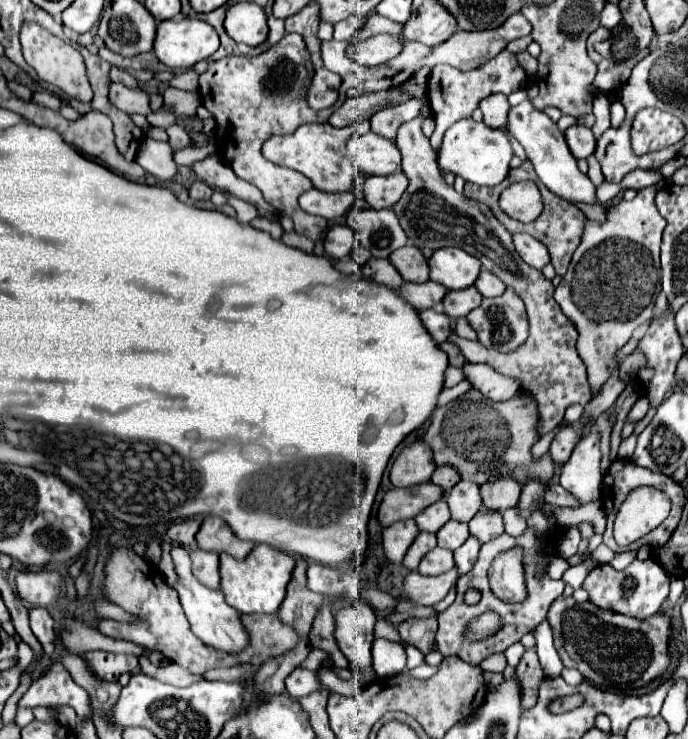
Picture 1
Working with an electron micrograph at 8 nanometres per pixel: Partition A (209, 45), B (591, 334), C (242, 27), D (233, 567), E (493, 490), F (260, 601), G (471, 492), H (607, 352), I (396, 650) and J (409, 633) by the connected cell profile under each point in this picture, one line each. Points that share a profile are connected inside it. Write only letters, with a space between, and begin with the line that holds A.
A
B H
C
D F
E
G
I
J

